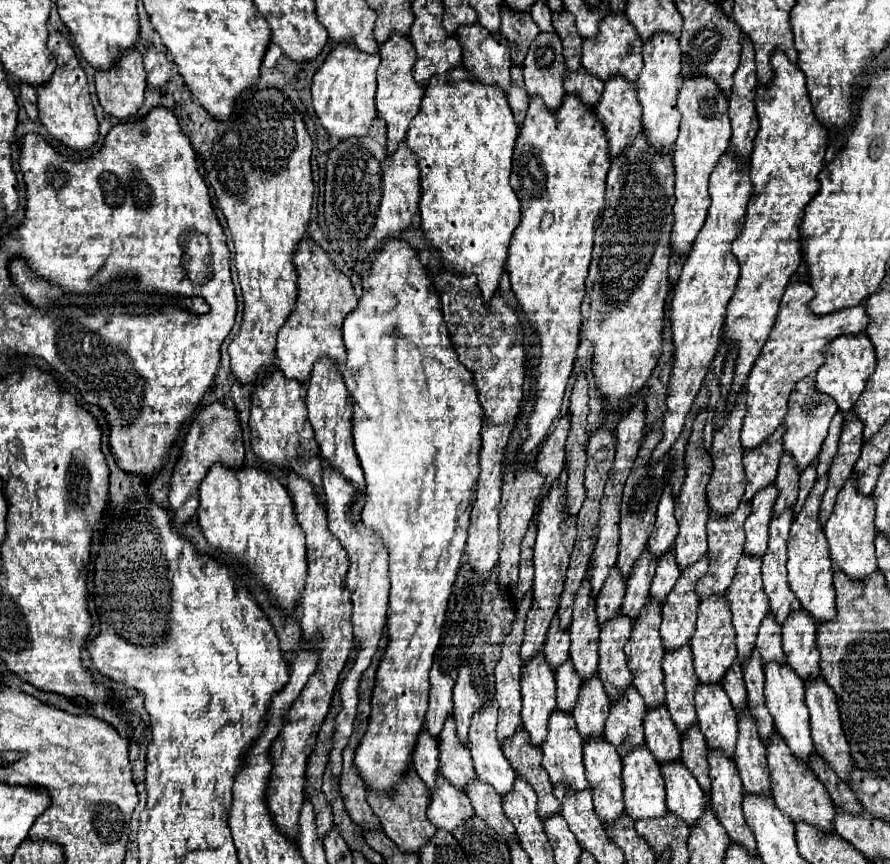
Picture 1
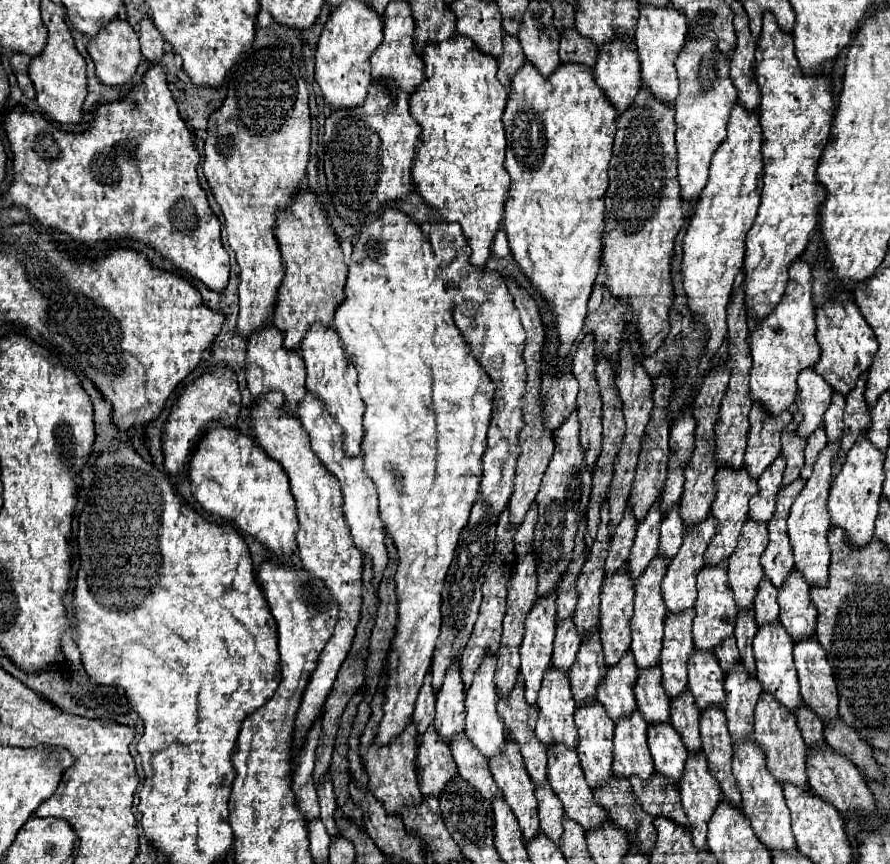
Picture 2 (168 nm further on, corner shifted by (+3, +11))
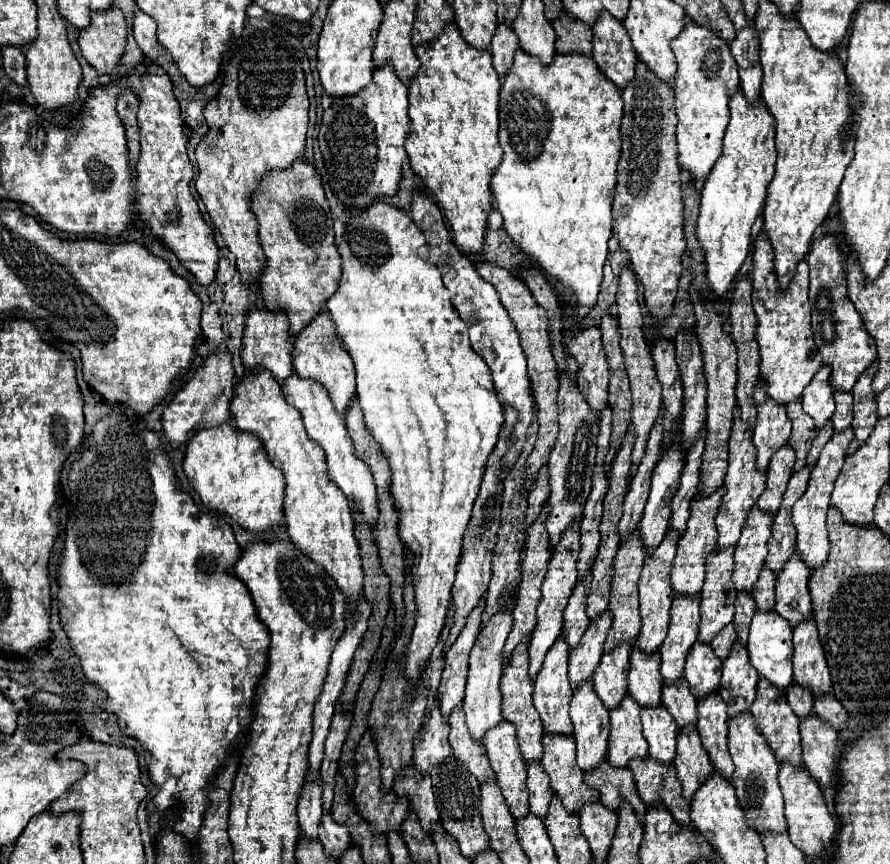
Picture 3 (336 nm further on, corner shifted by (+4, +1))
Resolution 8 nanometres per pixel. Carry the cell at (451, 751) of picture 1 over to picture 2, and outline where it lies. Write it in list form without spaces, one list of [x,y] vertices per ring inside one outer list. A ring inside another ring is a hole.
[[[452,661],[440,691],[436,693],[434,727],[444,741],[464,731],[464,685],[460,677],[460,661]]]

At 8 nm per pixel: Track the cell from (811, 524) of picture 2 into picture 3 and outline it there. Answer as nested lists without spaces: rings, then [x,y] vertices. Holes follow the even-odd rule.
[[[845,429],[843,433],[835,433],[829,443],[823,447],[817,465],[811,471],[811,479],[807,485],[805,495],[793,505],[793,525],[797,529],[797,553],[799,557],[805,561],[805,565],[815,571],[817,567],[823,567],[829,555],[829,539],[827,539],[827,529],[825,529],[825,517],[827,517],[827,509],[829,509],[829,499],[831,499],[831,491],[833,491],[833,483],[843,467],[845,461],[845,451],[849,447],[853,439],[853,429]]]

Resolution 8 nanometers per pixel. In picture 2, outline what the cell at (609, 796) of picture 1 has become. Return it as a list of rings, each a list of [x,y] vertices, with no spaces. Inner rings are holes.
[[[598,701],[594,705],[586,705],[586,709],[576,709],[574,713],[576,727],[578,727],[578,757],[580,765],[584,769],[586,781],[590,787],[596,787],[600,783],[606,783],[612,775],[612,735],[614,735],[614,723],[610,723],[610,717],[602,709]]]

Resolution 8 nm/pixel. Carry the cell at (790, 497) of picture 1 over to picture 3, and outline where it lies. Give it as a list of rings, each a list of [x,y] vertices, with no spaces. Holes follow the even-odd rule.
[[[801,401],[789,403],[787,405],[787,415],[793,421],[793,433],[789,437],[789,447],[797,453],[793,471],[799,471],[801,467],[805,467],[805,457],[809,453],[811,441],[815,439],[815,423],[807,413],[803,413]]]

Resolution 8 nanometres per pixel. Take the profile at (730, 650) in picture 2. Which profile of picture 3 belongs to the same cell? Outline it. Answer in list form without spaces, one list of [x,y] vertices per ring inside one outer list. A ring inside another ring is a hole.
[[[733,623],[729,627],[725,627],[725,631],[721,631],[721,635],[717,635],[717,639],[713,639],[711,647],[715,651],[715,655],[723,661],[727,659],[727,655],[731,653],[731,647],[733,647],[733,641],[737,639],[735,631],[733,631]]]

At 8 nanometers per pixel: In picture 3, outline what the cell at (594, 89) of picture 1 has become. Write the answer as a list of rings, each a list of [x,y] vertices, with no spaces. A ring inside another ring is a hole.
[[[563,13],[553,23],[557,41],[555,49],[559,55],[567,53],[579,53],[585,57],[591,57],[593,53],[593,39],[591,39],[591,27],[585,27],[585,23],[575,23],[575,19],[569,19],[567,13]]]

